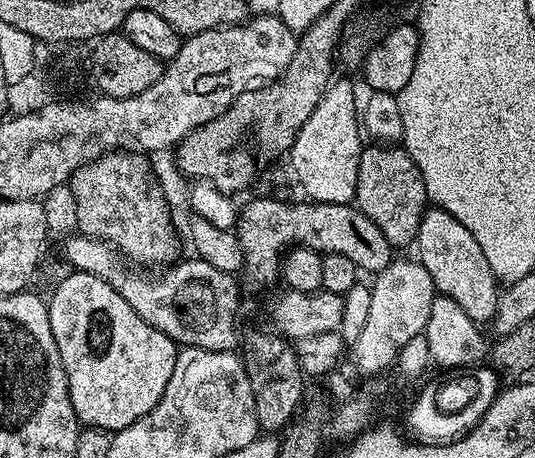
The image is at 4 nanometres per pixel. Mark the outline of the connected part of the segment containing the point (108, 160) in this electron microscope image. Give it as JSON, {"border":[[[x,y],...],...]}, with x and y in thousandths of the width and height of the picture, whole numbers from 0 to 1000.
{"border":[[[211,325],[200,338],[187,338],[170,356],[157,356],[136,378],[131,393],[135,434],[142,441],[142,487],[148,511],[164,513],[172,522],[191,522],[207,531],[241,574],[269,587],[305,587],[331,572],[333,557],[321,548],[307,548],[292,557],[292,513],[301,504],[307,513],[321,513],[329,496],[321,489],[321,461],[307,437],[303,419],[292,410],[284,393],[284,365],[277,358],[279,341],[245,325]]]}

